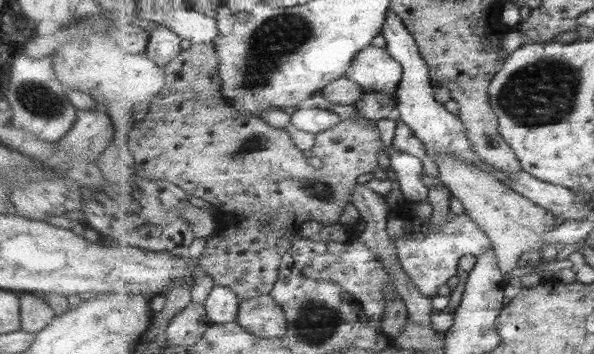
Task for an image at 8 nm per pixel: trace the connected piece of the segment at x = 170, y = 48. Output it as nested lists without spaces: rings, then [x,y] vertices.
[[[161,24],[152,26],[150,33],[151,40],[149,41],[146,57],[166,69],[171,61],[174,61],[183,53],[182,47],[180,47],[182,38],[169,27]]]

